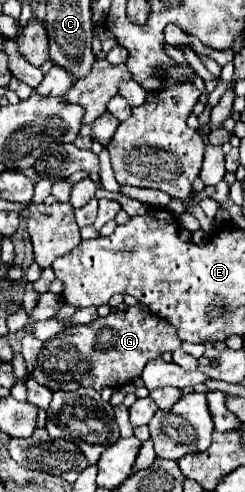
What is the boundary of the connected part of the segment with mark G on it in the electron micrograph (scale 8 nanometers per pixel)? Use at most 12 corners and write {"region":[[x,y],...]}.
{"region":[[139,307],[47,339],[31,375],[51,391],[119,389],[175,351]]}

